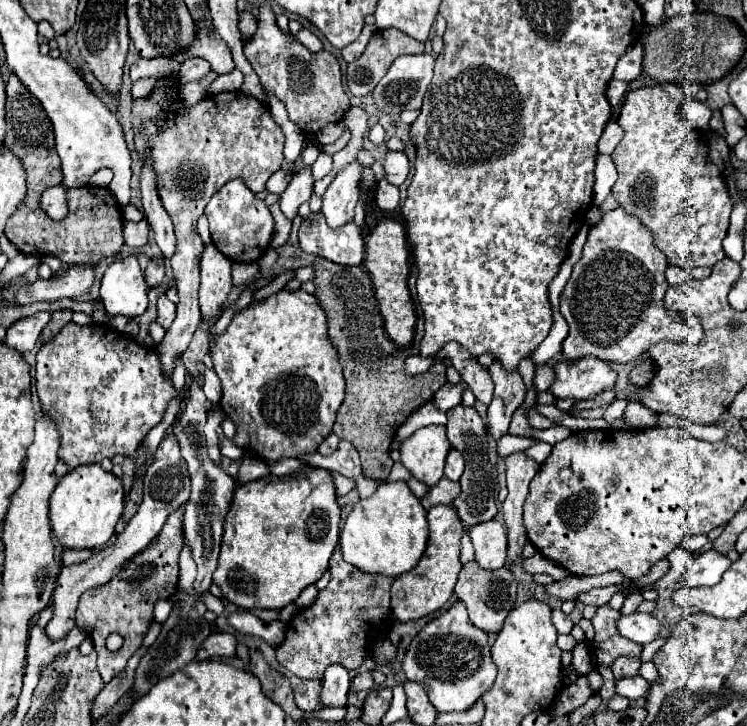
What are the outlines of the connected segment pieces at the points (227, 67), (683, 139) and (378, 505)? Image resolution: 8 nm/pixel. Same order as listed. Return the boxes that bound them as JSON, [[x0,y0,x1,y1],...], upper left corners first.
[[177,29,235,75],[611,83,731,271],[339,481,429,577]]

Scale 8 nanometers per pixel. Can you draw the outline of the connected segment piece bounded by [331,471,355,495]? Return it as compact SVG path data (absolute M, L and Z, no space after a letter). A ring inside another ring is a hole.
M333 471L331 475L333 475L333 483L335 483L335 489L337 489L337 495L347 495L355 487L355 483L351 479L339 475L337 471Z

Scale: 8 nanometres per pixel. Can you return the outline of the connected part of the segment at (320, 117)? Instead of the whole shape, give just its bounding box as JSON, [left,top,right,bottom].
[245,1,349,133]

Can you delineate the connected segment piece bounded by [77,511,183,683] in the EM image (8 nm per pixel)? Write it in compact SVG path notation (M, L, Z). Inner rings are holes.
M175 511L165 521L161 533L149 547L137 553L133 559L125 563L121 573L109 583L89 589L81 595L77 607L77 627L89 635L97 651L97 669L105 683L109 683L117 673L121 673L129 661L129 657L141 647L143 637L147 635L153 619L153 605L159 599L171 599L179 587L179 553L181 553L181 535L183 535L183 511ZM111 633L119 633L123 637L123 647L111 653L105 647L105 641Z

